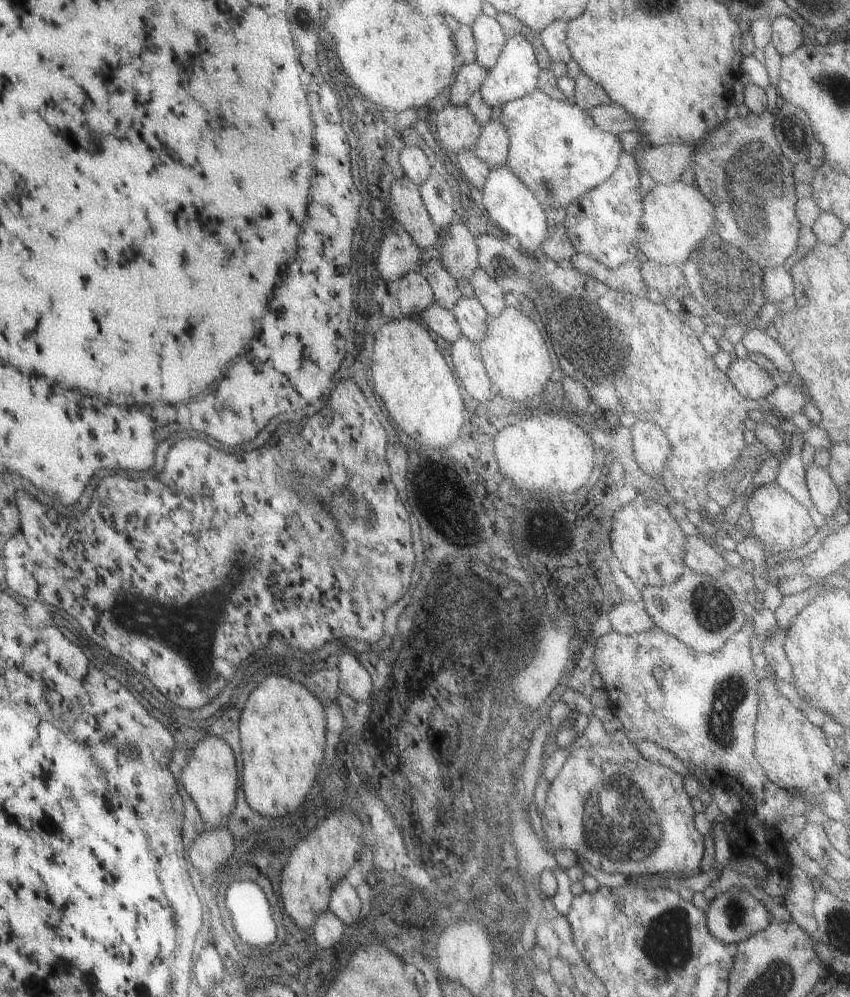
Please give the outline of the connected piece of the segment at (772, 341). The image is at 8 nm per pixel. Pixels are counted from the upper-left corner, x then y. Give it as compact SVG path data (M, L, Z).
M757 329L748 330L743 334L740 342L749 353L757 353L767 358L769 362L776 365L776 369L779 372L785 372L785 374L789 375L792 374L793 364L791 364L789 356L777 344L776 339L769 336L768 331Z

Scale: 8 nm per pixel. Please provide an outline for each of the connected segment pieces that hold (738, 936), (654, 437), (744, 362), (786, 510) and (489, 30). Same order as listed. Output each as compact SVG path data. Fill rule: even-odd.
M735 886L717 893L715 898L708 903L705 915L707 932L723 944L739 943L753 936L757 931L763 930L770 921L773 921L760 899L757 900L747 890L741 890Z
M637 420L630 426L632 456L645 476L659 476L665 460L671 456L671 446L657 424Z
M748 356L731 360L724 373L745 399L763 399L776 388L771 374L757 366Z
M775 481L747 492L745 513L751 521L751 536L755 536L770 554L783 555L806 543L816 532L807 509L781 490Z
M485 14L475 16L475 20L471 22L471 34L475 62L488 71L497 60L507 38L495 18Z

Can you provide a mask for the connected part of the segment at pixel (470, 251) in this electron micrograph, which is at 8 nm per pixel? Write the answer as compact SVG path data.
M449 224L441 234L444 242L440 246L439 260L441 261L443 270L449 276L453 276L455 280L459 280L460 278L468 280L473 271L478 267L477 249L473 236L463 224Z

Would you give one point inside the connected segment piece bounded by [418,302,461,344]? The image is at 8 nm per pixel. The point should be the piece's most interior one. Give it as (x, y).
(439, 320)

